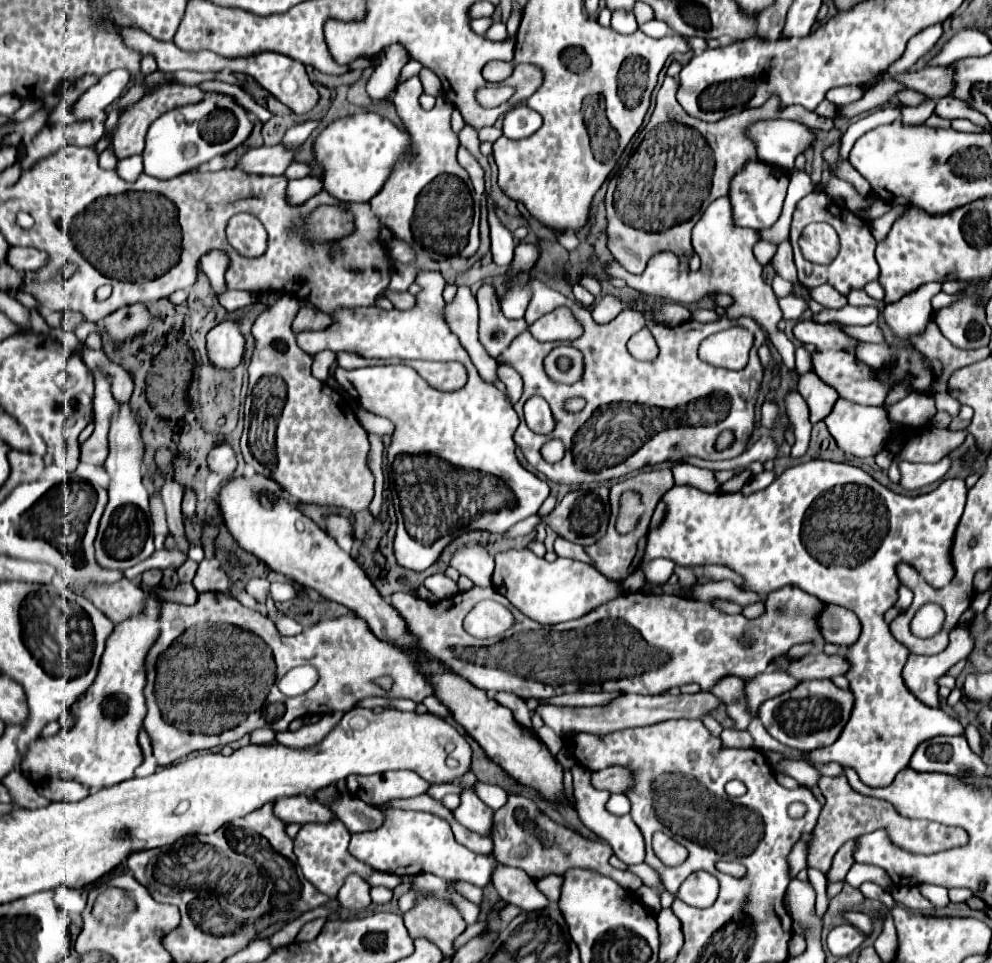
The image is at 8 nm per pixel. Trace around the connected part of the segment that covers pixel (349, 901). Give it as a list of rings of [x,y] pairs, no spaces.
[[[353,873],[345,879],[337,901],[345,909],[361,909],[371,903],[370,887],[359,875]]]

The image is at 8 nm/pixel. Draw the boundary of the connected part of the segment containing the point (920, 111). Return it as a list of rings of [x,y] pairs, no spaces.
[[[893,99],[893,103],[901,109],[901,119],[903,119],[905,125],[921,125],[921,123],[925,123],[925,119],[933,113],[933,107],[935,107],[935,101],[931,101],[931,99],[927,103],[923,103],[923,105],[919,105],[919,107],[903,105],[897,99]]]

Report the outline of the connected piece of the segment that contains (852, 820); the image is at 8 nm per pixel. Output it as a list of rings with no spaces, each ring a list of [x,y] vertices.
[[[821,777],[819,781],[819,789],[823,793],[823,797],[827,799],[827,803],[821,809],[817,827],[813,829],[813,841],[809,843],[809,867],[817,867],[823,873],[829,871],[833,855],[847,843],[853,841],[865,833],[877,831],[877,829],[885,829],[889,839],[905,849],[905,851],[913,851],[913,853],[921,853],[921,855],[929,855],[929,853],[937,853],[937,851],[947,851],[953,847],[961,847],[965,841],[969,841],[969,835],[965,829],[959,827],[947,827],[941,823],[933,823],[933,821],[915,821],[915,819],[905,819],[901,817],[891,803],[875,799],[875,797],[865,797],[857,791],[853,791],[847,783],[845,777]]]

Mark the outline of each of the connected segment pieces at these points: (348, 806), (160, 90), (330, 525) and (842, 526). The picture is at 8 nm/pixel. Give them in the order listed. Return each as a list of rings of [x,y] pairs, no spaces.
[[[341,793],[341,797],[329,807],[337,813],[337,817],[345,823],[345,827],[351,833],[373,831],[381,827],[385,821],[385,815],[379,809],[365,805],[357,795],[351,795],[351,793]]]
[[[169,81],[169,83],[163,83],[159,87],[149,89],[137,103],[119,111],[119,127],[117,127],[117,133],[115,133],[115,155],[117,155],[117,159],[125,159],[125,157],[131,157],[131,155],[141,155],[143,153],[147,129],[159,115],[163,115],[163,113],[167,113],[175,107],[189,105],[189,103],[199,103],[203,99],[211,99],[211,97],[217,97],[217,95],[219,93],[215,93],[215,91],[201,91],[197,87],[189,87],[189,85],[183,85],[183,83],[177,83],[177,81]]]
[[[329,517],[327,521],[327,533],[333,535],[333,537],[343,537],[343,535],[349,535],[351,533],[351,525],[347,519],[343,517]]]
[[[823,459],[795,465],[781,477],[777,477],[767,489],[747,497],[741,493],[705,493],[697,487],[673,485],[663,497],[663,501],[667,503],[665,521],[661,523],[661,527],[649,531],[647,535],[643,563],[659,557],[671,559],[681,567],[719,563],[743,575],[747,591],[773,593],[781,587],[793,585],[819,597],[825,603],[851,609],[863,625],[857,643],[845,651],[845,657],[851,663],[851,669],[845,677],[849,679],[851,693],[855,695],[855,707],[837,743],[811,751],[807,755],[807,761],[813,765],[835,761],[843,767],[855,769],[865,785],[885,787],[901,769],[909,767],[913,751],[925,739],[963,733],[963,727],[955,717],[943,713],[941,709],[927,707],[915,695],[911,695],[909,687],[905,687],[901,671],[911,653],[891,635],[883,615],[897,601],[897,563],[911,563],[933,587],[943,587],[953,577],[949,549],[965,507],[967,491],[969,489],[963,479],[947,479],[927,495],[905,497],[877,483],[861,467]]]

